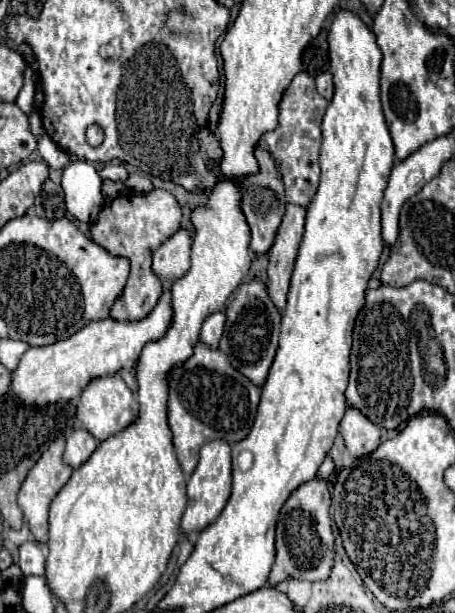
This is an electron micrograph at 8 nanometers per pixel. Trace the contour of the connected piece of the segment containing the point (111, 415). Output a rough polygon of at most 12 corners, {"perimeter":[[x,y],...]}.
{"perimeter":[[116,375],[92,379],[76,417],[98,441],[138,415]]}

